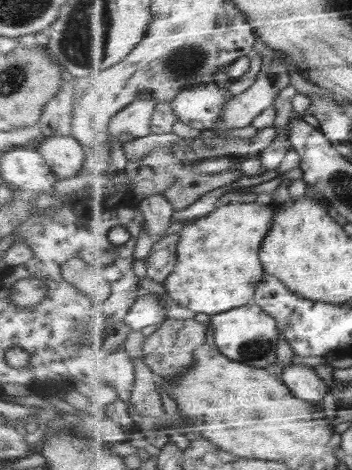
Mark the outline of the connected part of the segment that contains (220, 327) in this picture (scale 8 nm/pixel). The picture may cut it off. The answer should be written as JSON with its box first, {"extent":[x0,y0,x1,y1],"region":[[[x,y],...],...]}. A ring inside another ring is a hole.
{"extent":[210,302,280,369],"region":[[[250,302],[246,306],[214,315],[210,324],[218,347],[222,354],[228,356],[228,358],[248,364],[248,366],[266,369],[272,369],[274,362],[278,362],[280,328],[277,318],[267,313],[255,302]]]}

